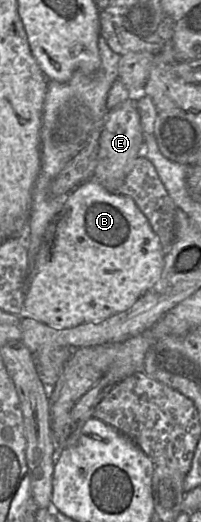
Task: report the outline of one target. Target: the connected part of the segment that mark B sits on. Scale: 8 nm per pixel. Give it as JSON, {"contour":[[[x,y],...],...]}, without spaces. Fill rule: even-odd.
{"contour":[[[94,179],[83,182],[66,196],[60,212],[41,236],[32,260],[30,247],[31,235],[27,224],[29,275],[24,313],[54,329],[99,323],[129,310],[159,281],[166,254],[159,237],[135,201],[129,196],[108,191]]]}

